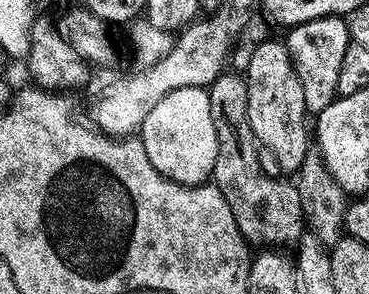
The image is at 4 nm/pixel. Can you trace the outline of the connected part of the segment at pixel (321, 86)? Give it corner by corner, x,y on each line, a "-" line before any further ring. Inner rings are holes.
323,16
317,20
307,20
305,24
298,24
287,29
288,53
292,59
294,70
298,74
298,82
302,82
302,102
304,103
305,113
319,114
326,110
338,99
338,74
342,67
342,57
346,54
346,46
350,43
349,25
339,16

